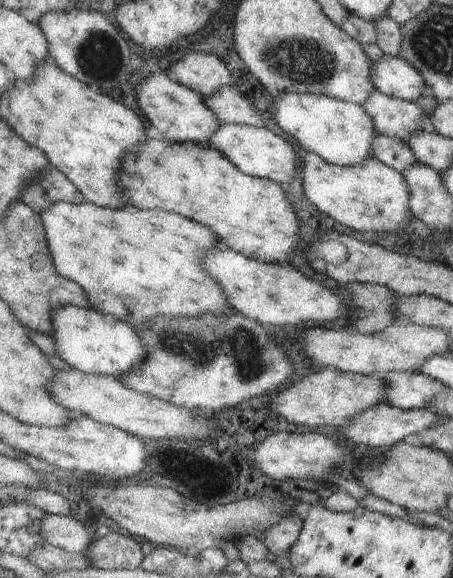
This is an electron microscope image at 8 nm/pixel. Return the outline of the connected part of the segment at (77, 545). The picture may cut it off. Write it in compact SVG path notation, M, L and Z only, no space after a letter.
M47 514L41 520L39 533L42 534L45 541L76 554L87 554L89 544L95 537L95 535L90 535L87 533L87 529L85 529L81 522L76 521L71 516L59 514Z

